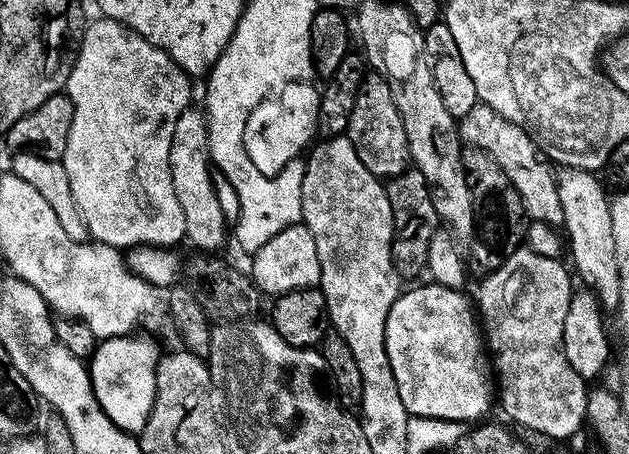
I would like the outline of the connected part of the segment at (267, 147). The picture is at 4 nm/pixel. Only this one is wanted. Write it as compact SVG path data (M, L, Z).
M309 79L286 81L272 95L266 95L259 103L259 107L255 107L255 111L251 111L243 143L252 163L263 174L278 174L286 163L296 160L308 150L311 142L318 136L317 120L321 94L318 86L313 86L313 83Z

